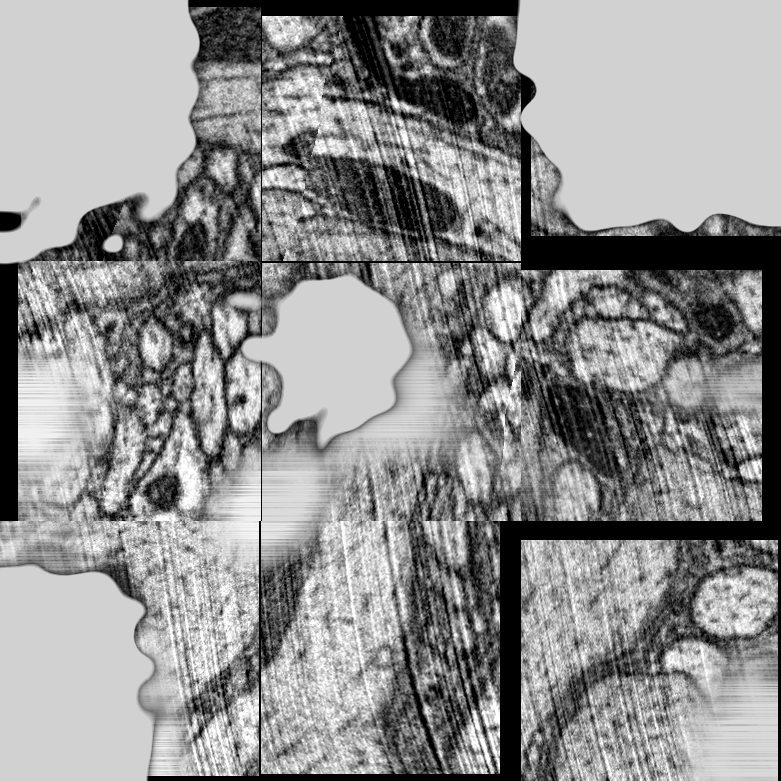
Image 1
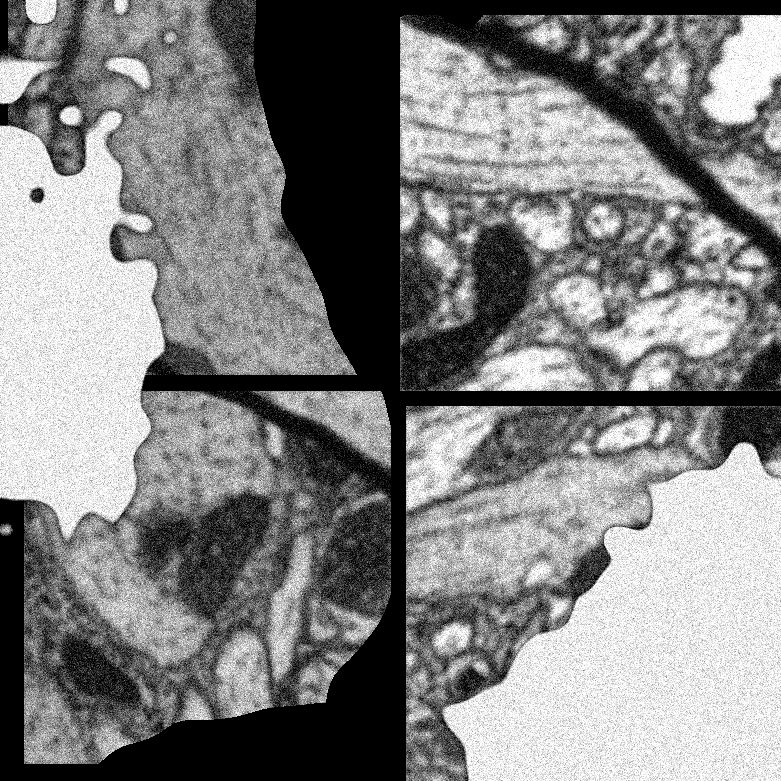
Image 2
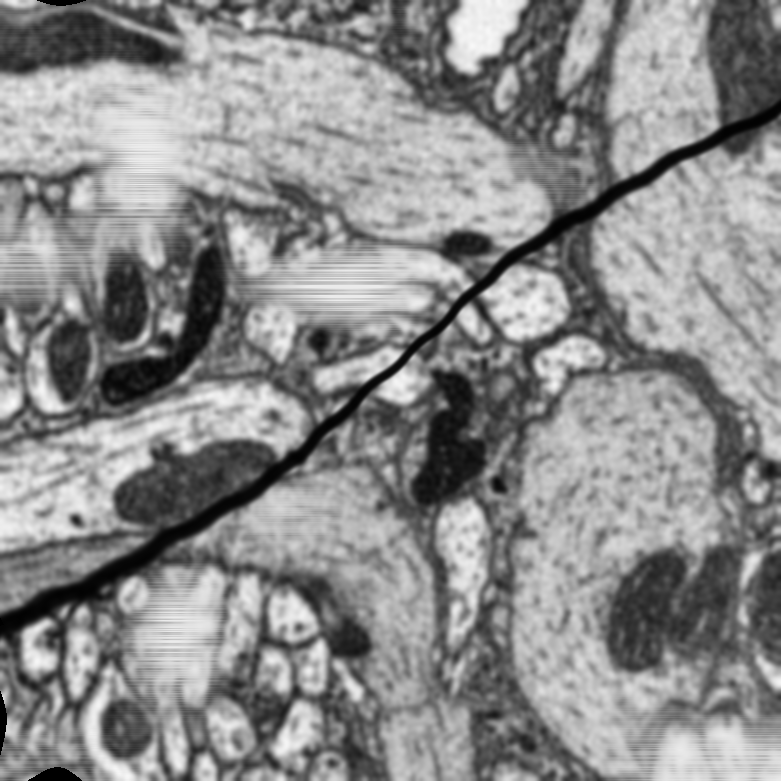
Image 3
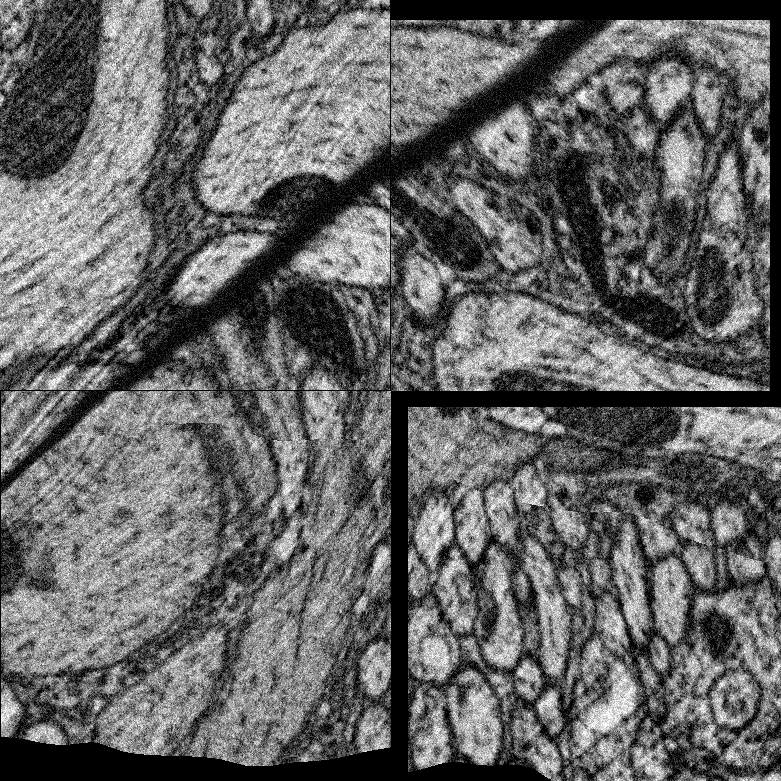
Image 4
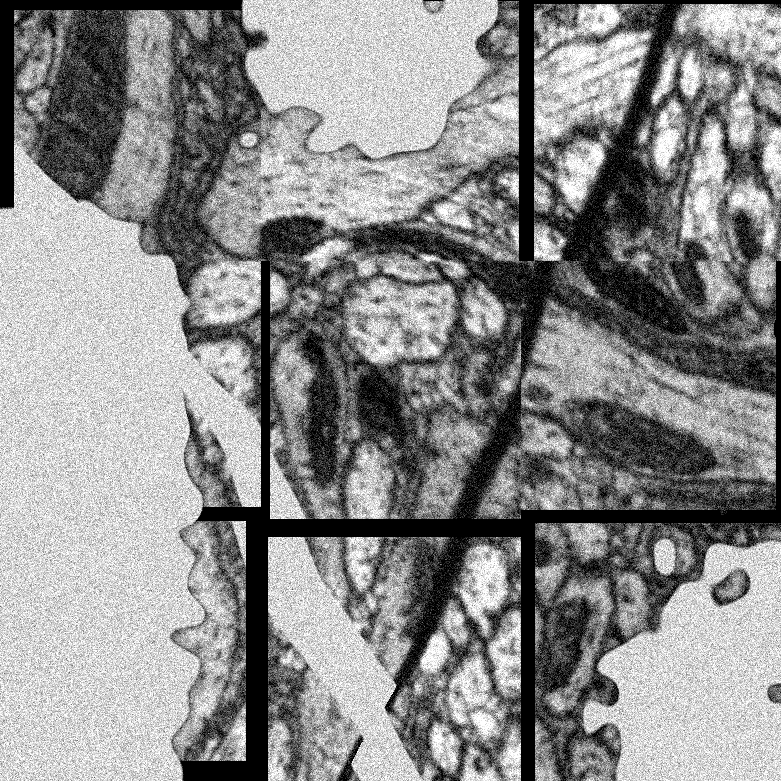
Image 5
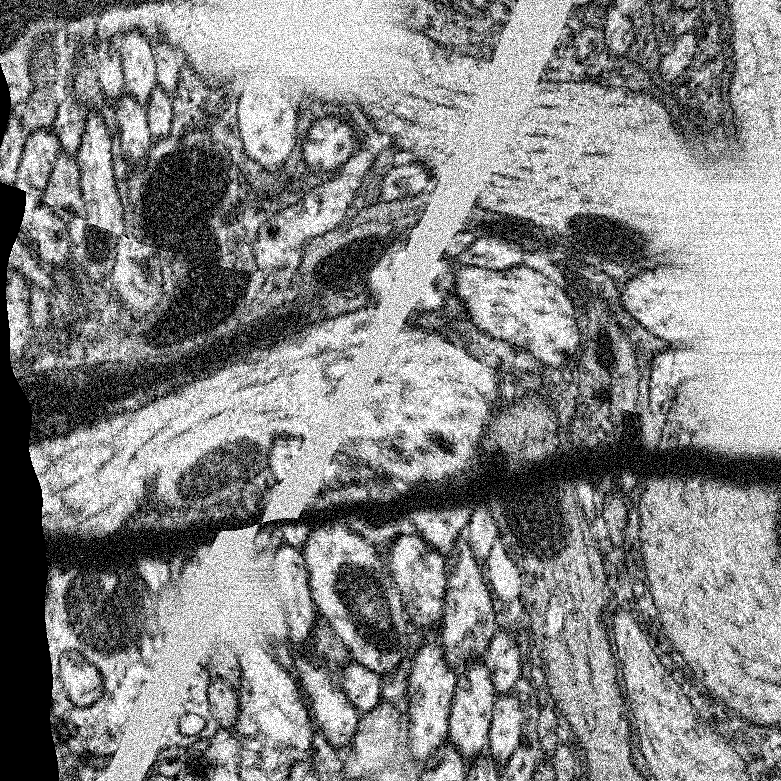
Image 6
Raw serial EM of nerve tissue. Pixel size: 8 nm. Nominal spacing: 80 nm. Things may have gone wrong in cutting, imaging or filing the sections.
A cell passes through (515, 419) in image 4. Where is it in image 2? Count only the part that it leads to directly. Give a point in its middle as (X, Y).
(623, 436)

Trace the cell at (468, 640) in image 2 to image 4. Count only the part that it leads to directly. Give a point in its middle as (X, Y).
(568, 523)

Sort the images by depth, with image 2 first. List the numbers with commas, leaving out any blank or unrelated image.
2, 3, 1, 4, 5, 6

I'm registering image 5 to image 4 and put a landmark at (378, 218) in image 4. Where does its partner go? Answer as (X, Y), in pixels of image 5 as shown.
(450, 293)

